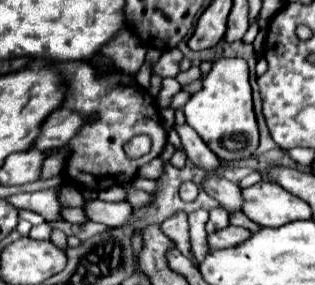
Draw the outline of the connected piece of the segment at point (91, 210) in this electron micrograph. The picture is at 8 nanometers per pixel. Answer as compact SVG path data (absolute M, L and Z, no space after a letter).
M93 200L93 202L83 204L83 212L91 222L101 222L101 224L113 228L113 226L119 226L129 220L131 206L127 202Z

